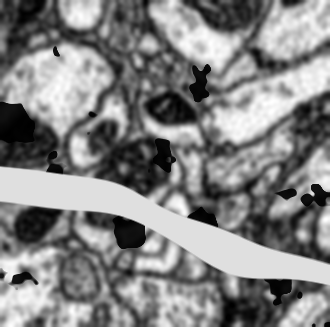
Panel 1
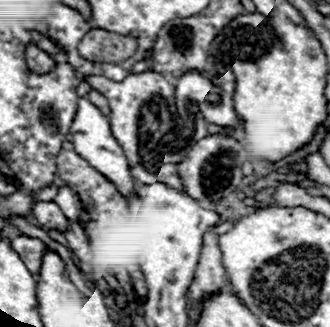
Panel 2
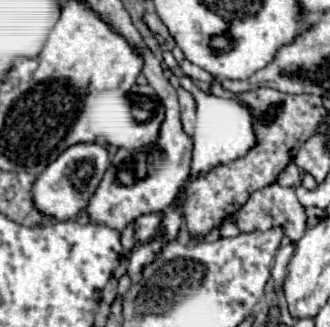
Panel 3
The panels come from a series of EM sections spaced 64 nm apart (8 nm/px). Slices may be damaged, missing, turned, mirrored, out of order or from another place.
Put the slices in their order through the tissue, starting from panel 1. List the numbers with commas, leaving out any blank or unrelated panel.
1, 2, 3

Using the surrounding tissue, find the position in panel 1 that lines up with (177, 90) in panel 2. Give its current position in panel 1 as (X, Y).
(86, 171)

